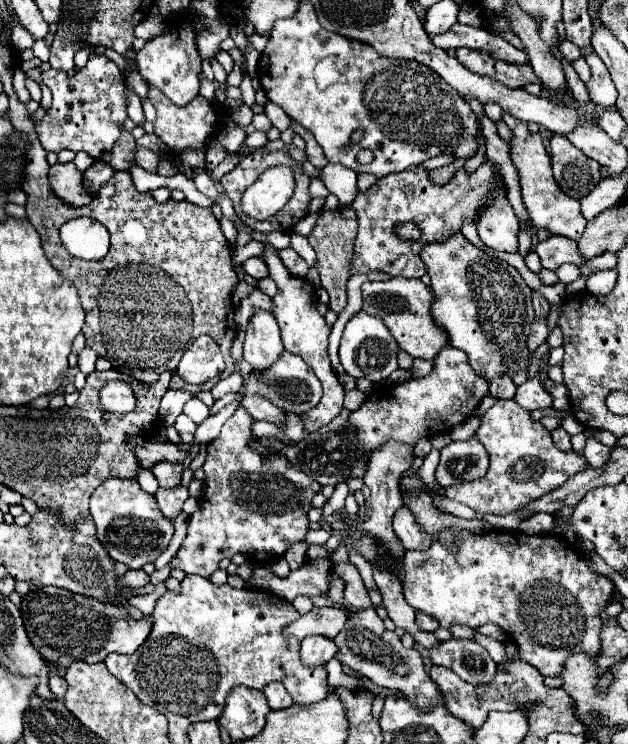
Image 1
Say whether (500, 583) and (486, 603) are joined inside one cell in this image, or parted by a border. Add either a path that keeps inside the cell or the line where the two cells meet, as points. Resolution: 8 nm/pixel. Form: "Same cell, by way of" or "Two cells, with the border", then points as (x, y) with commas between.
Same cell, by way of (490, 591)

